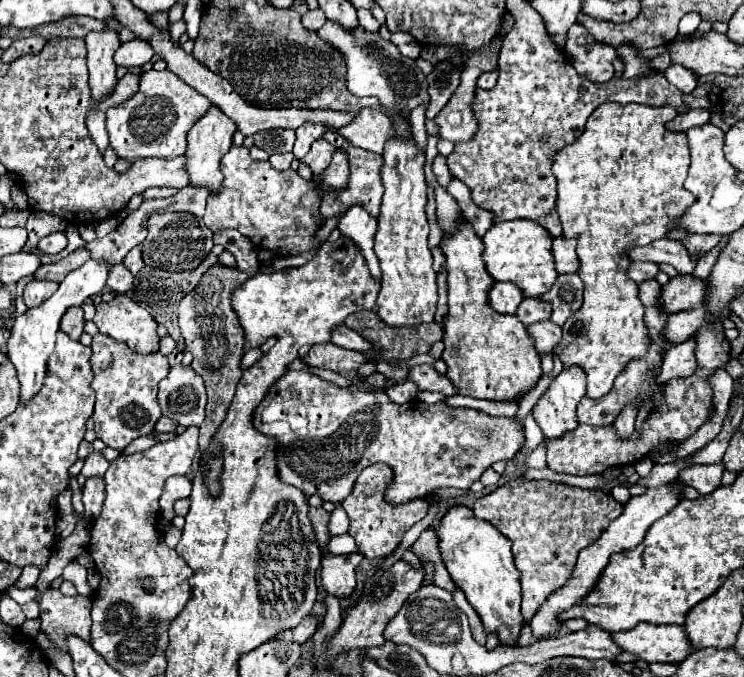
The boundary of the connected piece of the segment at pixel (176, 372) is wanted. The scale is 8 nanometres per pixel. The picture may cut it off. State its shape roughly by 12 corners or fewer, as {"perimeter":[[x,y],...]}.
{"perimeter":[[191,367],[159,383],[163,415],[179,425],[205,419],[205,385]]}

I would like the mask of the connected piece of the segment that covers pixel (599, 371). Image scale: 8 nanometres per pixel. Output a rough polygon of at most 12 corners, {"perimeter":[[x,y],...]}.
{"perimeter":[[603,103],[553,157],[581,309],[555,353],[603,397],[647,349],[629,251],[695,197],[671,107]]}

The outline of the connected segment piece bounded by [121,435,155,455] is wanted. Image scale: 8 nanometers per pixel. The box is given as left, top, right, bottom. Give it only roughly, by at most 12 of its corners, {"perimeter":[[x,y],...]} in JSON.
{"perimeter":[[151,435],[139,437],[121,451],[131,455],[135,451],[145,451],[155,445]]}

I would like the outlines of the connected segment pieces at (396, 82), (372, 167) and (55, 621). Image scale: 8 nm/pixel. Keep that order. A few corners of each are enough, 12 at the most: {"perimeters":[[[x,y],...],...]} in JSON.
{"perimeters":[[[325,21],[347,89],[385,109],[429,103],[425,73],[379,33]],[[345,143],[351,181],[329,191],[321,213],[329,219],[351,205],[377,217],[383,157]],[[41,593],[41,629],[67,651],[63,637],[89,639],[91,599]]]}

